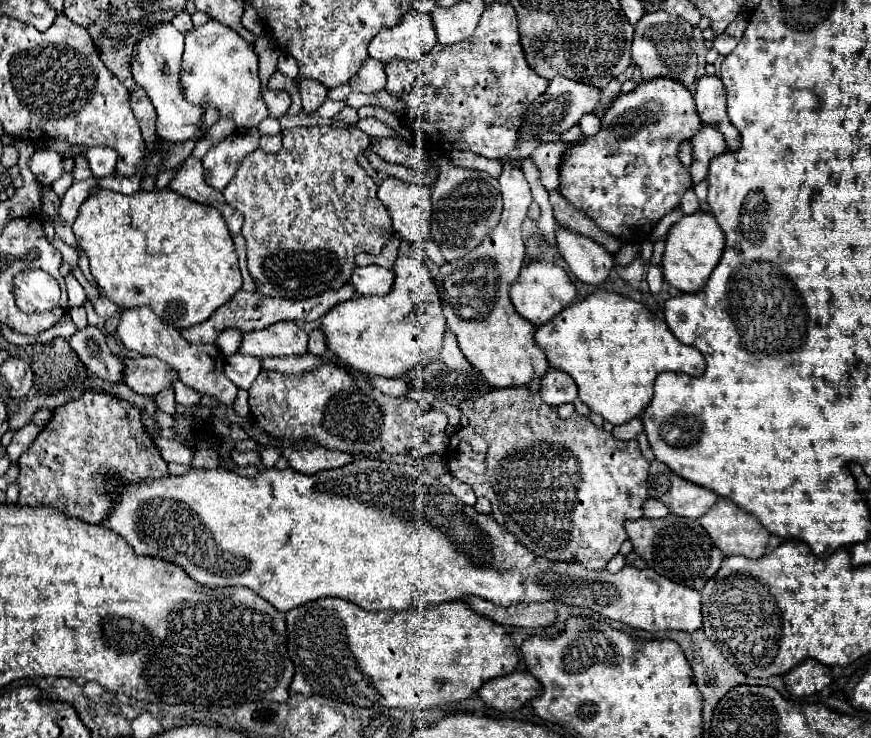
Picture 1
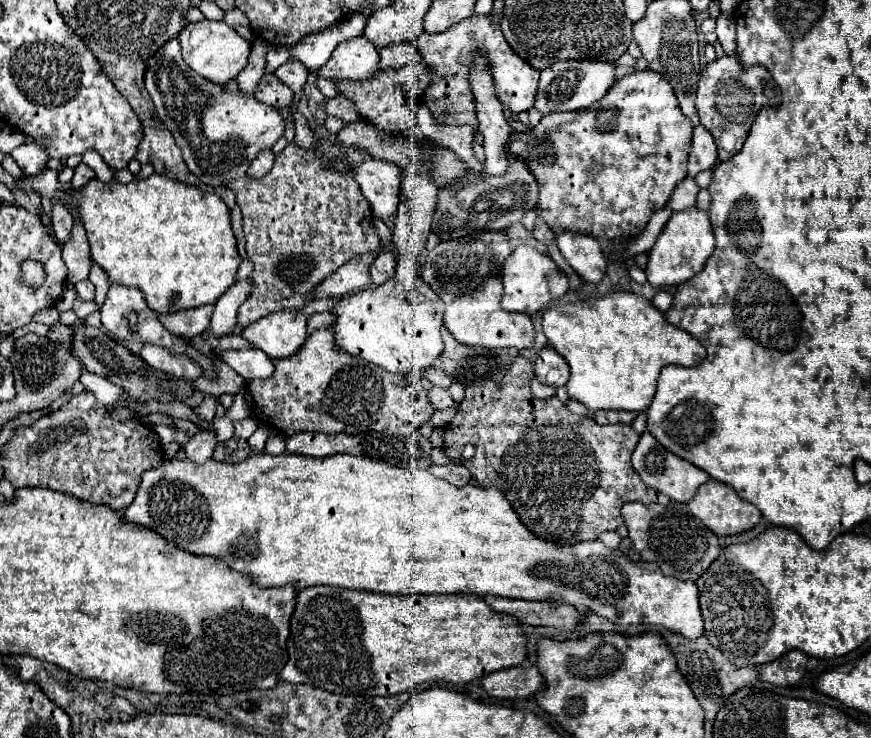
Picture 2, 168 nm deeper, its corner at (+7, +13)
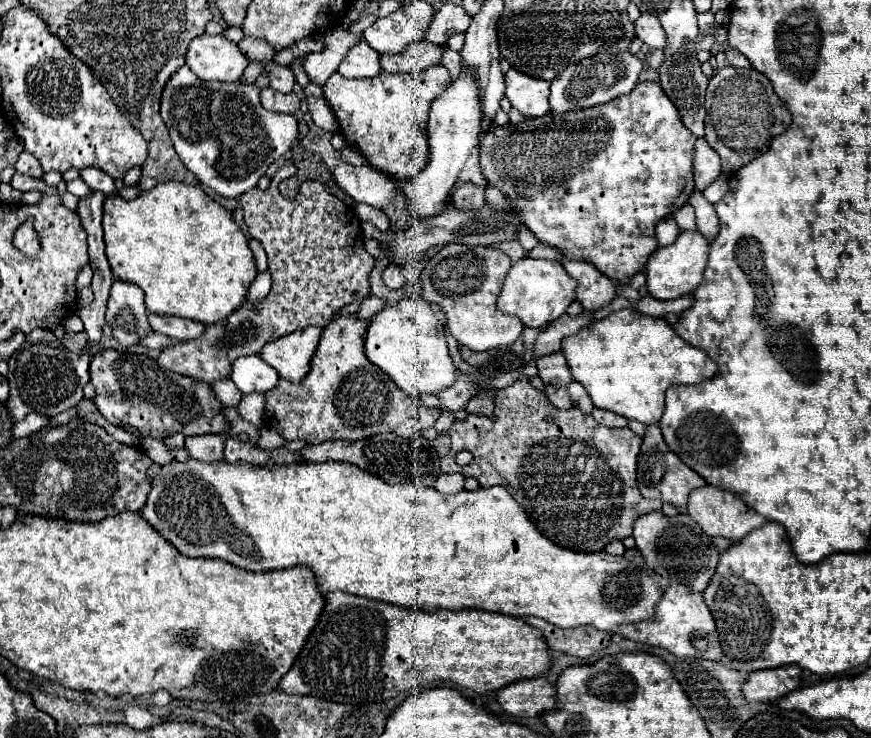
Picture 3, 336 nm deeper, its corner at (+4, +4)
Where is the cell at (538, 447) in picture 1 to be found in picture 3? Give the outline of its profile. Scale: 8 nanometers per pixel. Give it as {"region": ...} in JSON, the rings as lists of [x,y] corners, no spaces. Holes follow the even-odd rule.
{"region":[[[521,375],[521,379],[517,379],[513,385],[497,391],[493,415],[487,417],[469,413],[465,419],[457,419],[453,423],[449,435],[451,449],[441,459],[441,471],[475,477],[481,487],[503,485],[511,493],[511,497],[525,509],[537,531],[559,547],[585,553],[603,551],[609,541],[623,541],[625,537],[629,537],[633,531],[633,521],[639,515],[661,511],[661,501],[645,499],[637,489],[635,473],[641,437],[637,437],[629,427],[603,427],[591,415],[581,413],[577,407],[569,411],[555,409],[545,399],[545,393],[537,391],[529,383],[527,375]],[[459,451],[469,451],[473,455],[473,461],[465,467],[457,465],[455,457]]]}

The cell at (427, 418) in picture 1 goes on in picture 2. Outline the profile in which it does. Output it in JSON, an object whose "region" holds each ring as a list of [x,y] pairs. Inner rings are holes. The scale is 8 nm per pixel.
{"region":[[[434,386],[434,388],[428,392],[428,398],[430,398],[430,402],[432,402],[432,406],[434,406],[436,410],[444,410],[444,408],[450,408],[450,406],[454,404],[450,392],[448,392],[446,388],[442,388],[442,386]]]}

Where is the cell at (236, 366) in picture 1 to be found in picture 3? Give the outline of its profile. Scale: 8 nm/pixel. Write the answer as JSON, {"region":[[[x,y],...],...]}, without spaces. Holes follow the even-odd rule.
{"region":[[[247,355],[235,359],[231,365],[231,381],[243,395],[267,393],[277,385],[279,373],[275,373],[259,355]]]}

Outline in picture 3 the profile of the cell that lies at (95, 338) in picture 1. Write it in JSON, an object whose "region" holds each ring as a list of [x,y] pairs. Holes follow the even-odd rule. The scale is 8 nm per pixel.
{"region":[[[103,349],[97,355],[93,355],[91,365],[91,383],[95,387],[95,405],[101,411],[101,415],[111,421],[117,427],[123,427],[127,431],[133,431],[141,437],[155,437],[155,439],[165,439],[173,433],[183,433],[183,435],[205,435],[205,433],[223,433],[227,429],[227,421],[221,413],[221,403],[215,399],[211,387],[207,383],[199,383],[191,377],[175,375],[173,371],[167,371],[155,363],[155,359],[149,359],[143,355],[135,353],[119,353],[115,349]]]}

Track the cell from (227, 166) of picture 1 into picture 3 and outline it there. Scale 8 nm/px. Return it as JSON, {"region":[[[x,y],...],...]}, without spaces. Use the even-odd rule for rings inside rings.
{"region":[[[187,65],[179,67],[163,87],[161,117],[167,125],[179,159],[203,185],[211,187],[221,197],[239,197],[241,193],[253,189],[267,173],[269,165],[279,159],[297,139],[297,119],[293,115],[265,111],[259,103],[259,91],[261,89],[257,85],[241,85],[239,81],[203,83]]]}

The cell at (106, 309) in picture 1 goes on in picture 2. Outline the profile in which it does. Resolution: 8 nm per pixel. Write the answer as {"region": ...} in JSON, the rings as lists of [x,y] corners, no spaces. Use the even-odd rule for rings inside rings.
{"region":[[[82,280],[76,284],[76,292],[82,300],[94,300],[94,284],[90,280]]]}

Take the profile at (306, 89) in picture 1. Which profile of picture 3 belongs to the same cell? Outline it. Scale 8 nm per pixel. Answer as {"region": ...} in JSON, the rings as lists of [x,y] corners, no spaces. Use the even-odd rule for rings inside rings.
{"region":[[[269,63],[265,67],[265,71],[271,73],[271,87],[281,91],[281,93],[291,93],[293,91],[293,85],[295,85],[295,75],[291,69],[283,67],[283,65],[277,65],[277,63]]]}

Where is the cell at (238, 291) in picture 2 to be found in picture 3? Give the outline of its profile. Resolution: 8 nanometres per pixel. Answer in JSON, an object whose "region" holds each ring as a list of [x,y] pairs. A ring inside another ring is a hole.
{"region":[[[269,271],[257,273],[257,277],[253,279],[253,283],[251,283],[251,285],[249,285],[249,289],[247,289],[245,301],[249,301],[249,303],[255,303],[255,305],[257,305],[263,297],[267,297],[269,289],[271,289],[271,275],[269,275]]]}

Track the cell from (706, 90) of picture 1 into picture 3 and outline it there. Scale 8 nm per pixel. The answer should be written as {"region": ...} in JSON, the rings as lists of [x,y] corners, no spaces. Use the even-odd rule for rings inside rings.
{"region":[[[753,67],[719,69],[707,87],[707,119],[705,119],[705,139],[721,157],[721,167],[725,175],[733,175],[757,153],[769,147],[773,135],[787,131],[791,125],[791,111],[773,91],[771,81]]]}

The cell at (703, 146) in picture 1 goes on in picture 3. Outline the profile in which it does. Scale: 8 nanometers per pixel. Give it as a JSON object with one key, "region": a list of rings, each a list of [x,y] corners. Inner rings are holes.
{"region":[[[701,137],[695,143],[695,159],[693,159],[693,171],[695,171],[695,189],[703,191],[707,185],[711,185],[717,175],[721,173],[719,155],[709,147],[709,143]]]}

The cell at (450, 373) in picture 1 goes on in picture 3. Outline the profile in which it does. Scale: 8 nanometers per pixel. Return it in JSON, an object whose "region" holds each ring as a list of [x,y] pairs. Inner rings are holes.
{"region":[[[515,341],[511,347],[507,347],[507,351],[485,351],[485,353],[475,353],[463,345],[459,345],[459,353],[461,353],[461,359],[475,367],[475,369],[481,369],[481,373],[485,377],[497,377],[499,373],[509,373],[509,371],[517,371],[521,369],[521,365],[525,363],[523,361],[523,341]]]}

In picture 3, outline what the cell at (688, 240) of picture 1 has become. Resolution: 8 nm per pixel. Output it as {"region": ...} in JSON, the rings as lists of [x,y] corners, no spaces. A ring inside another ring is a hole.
{"region":[[[695,229],[695,231],[681,231],[675,243],[667,247],[659,247],[655,253],[651,253],[645,267],[647,289],[651,297],[667,301],[667,299],[677,299],[693,293],[695,287],[699,287],[699,283],[703,281],[703,271],[709,259],[709,247],[711,243]]]}

